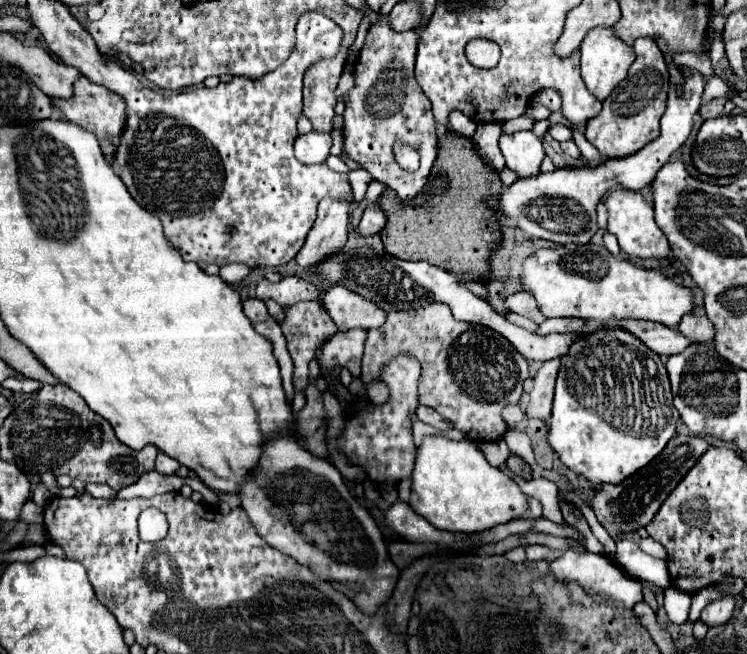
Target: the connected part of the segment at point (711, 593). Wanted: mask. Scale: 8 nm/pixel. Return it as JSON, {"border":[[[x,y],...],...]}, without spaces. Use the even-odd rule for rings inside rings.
{"border":[[[705,587],[700,591],[694,593],[692,596],[692,603],[689,612],[689,620],[695,623],[700,619],[702,610],[712,601],[721,598],[722,592],[718,591],[715,587]]]}

